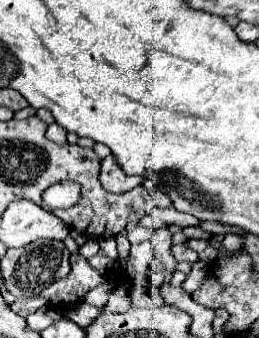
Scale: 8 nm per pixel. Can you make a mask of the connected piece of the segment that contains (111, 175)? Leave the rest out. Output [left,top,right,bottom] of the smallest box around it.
[100,156,144,192]

